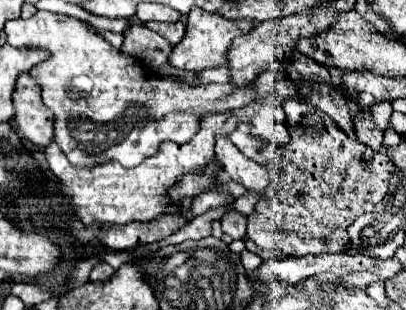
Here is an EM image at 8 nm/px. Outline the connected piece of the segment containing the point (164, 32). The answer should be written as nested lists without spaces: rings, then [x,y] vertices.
[[[177,20],[173,24],[161,24],[161,22],[147,22],[147,26],[155,32],[159,32],[165,40],[169,40],[171,44],[179,44],[183,38],[185,38],[185,32],[187,32],[187,26],[185,26],[185,20]]]

